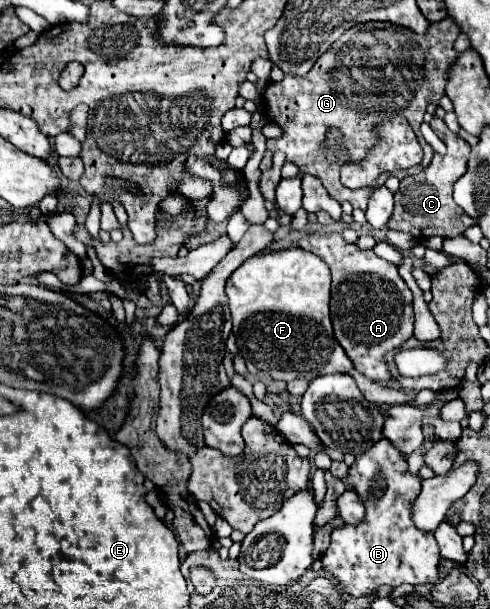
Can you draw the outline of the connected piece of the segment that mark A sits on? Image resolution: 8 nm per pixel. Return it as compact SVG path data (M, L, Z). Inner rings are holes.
M308 234L300 238L298 246L314 252L332 270L330 312L334 336L354 368L374 382L388 380L390 372L384 354L400 348L414 334L412 292L400 278L398 268L378 258L372 250L360 250L356 244L344 242L340 234Z

